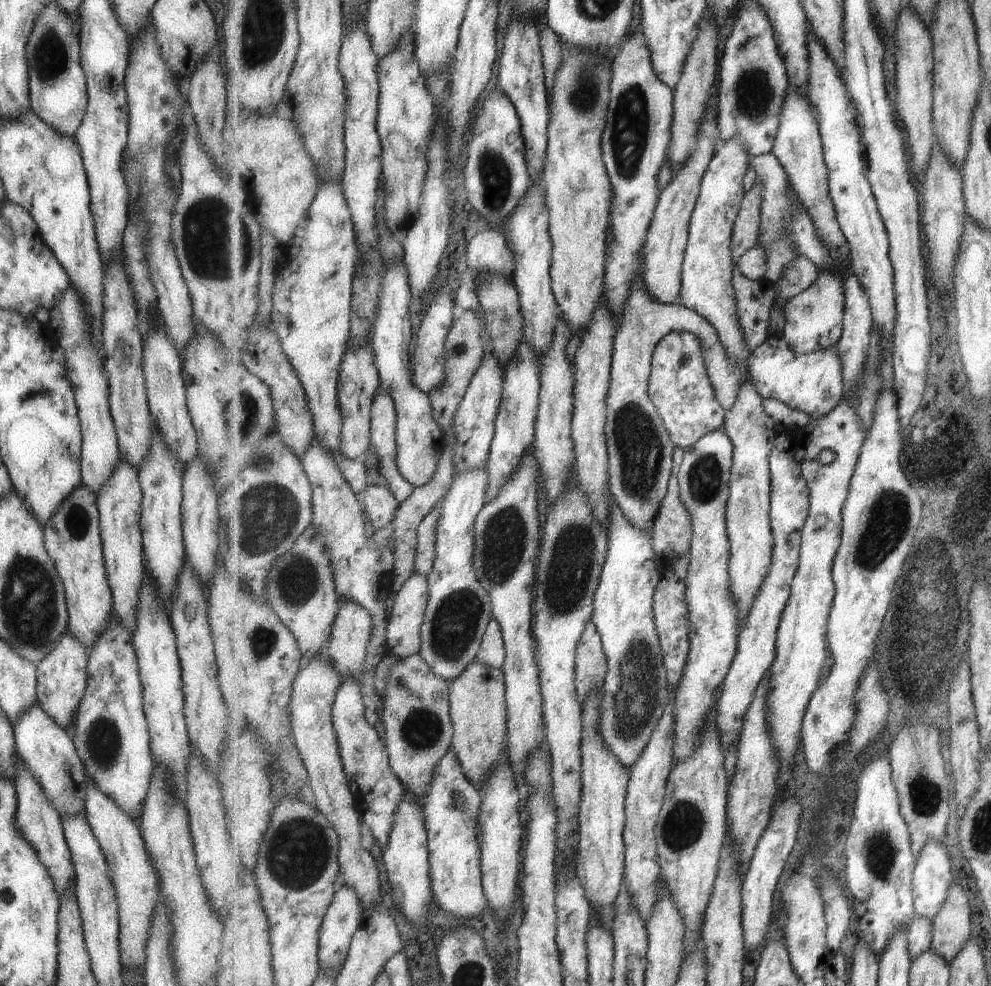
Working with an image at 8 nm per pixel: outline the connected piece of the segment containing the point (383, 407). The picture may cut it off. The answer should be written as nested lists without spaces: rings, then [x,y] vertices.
[[[381,388],[372,404],[372,452],[379,459],[380,474],[386,480],[387,488],[399,504],[404,503],[415,491],[414,486],[405,480],[397,464],[397,425],[396,404],[388,390]]]

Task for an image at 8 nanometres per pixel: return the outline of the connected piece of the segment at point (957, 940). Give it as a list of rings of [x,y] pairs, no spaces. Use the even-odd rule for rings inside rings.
[[[952,884],[947,902],[933,920],[932,949],[950,964],[965,948],[971,936],[971,912],[965,890]]]

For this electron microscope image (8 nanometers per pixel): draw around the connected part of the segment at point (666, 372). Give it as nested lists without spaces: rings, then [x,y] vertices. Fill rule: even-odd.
[[[687,331],[669,333],[652,358],[649,394],[659,409],[676,448],[687,450],[700,438],[724,428],[727,411],[716,399],[716,390],[708,375],[701,341]]]

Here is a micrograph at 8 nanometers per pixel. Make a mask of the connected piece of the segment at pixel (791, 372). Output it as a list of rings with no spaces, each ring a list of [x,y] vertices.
[[[775,336],[758,346],[748,360],[752,383],[765,399],[777,399],[787,403],[793,410],[803,412],[806,420],[827,416],[844,398],[842,362],[835,349],[817,351],[797,356],[785,338],[776,341]]]

